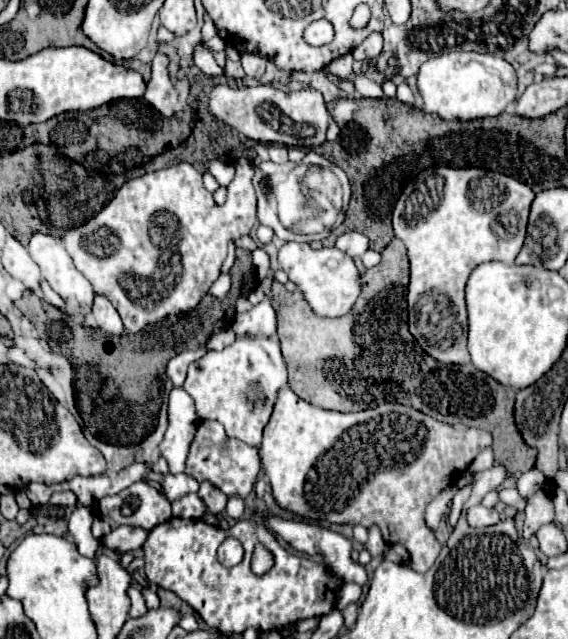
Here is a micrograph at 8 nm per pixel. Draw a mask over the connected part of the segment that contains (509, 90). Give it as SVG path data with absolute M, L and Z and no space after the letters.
M447 52L429 58L419 74L417 88L423 96L423 110L449 120L473 120L497 116L517 96L515 68L495 54L479 52Z

